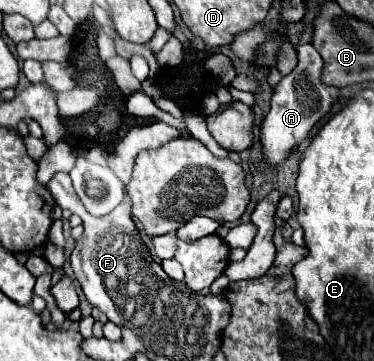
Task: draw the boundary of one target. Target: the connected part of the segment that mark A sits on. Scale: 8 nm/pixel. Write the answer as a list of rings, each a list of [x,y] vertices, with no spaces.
[[[300,46],[298,50],[298,66],[292,74],[284,76],[282,82],[276,86],[270,112],[266,114],[260,126],[260,142],[262,142],[262,158],[272,166],[280,166],[290,152],[294,152],[310,134],[310,130],[330,112],[332,104],[338,100],[340,90],[322,84],[322,58],[314,46]]]

